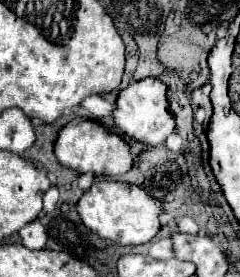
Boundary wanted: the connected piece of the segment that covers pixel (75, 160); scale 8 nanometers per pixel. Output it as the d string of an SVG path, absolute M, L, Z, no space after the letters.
M74 117L60 129L54 145L54 155L64 167L70 167L78 173L94 173L106 177L120 177L128 173L134 165L134 157L130 155L130 145L118 133L106 131L96 121L84 117Z

